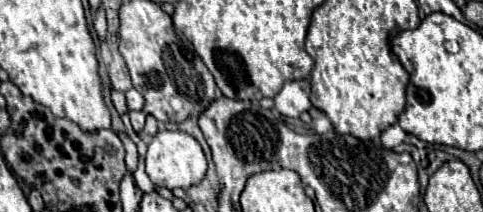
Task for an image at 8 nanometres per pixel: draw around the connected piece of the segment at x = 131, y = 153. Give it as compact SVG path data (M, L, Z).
M119 133L119 137L121 137L121 141L123 141L125 149L127 149L127 157L125 157L125 161L129 163L127 167L129 167L129 169L135 169L133 163L137 163L137 147L135 147L135 143L131 141L131 137L129 137L127 133Z

